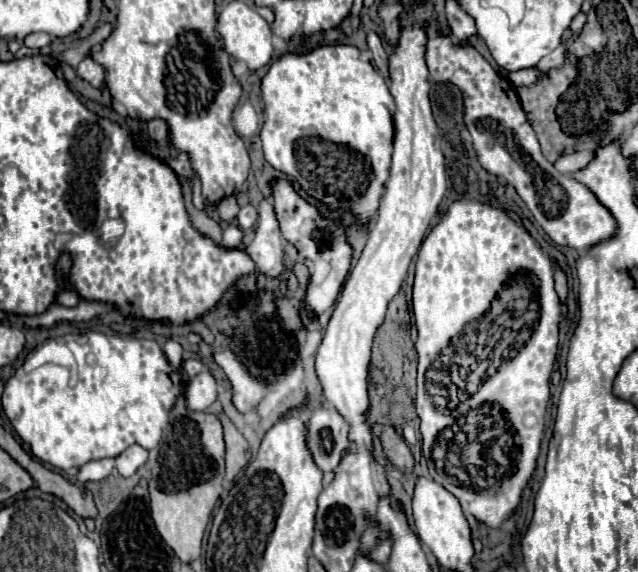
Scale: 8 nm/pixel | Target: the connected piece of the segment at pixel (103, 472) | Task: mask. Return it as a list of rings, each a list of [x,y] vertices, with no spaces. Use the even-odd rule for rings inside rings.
[[[114,458],[94,460],[94,462],[90,462],[90,464],[84,464],[84,466],[78,470],[78,480],[80,480],[80,482],[104,480],[112,470],[114,470]]]

